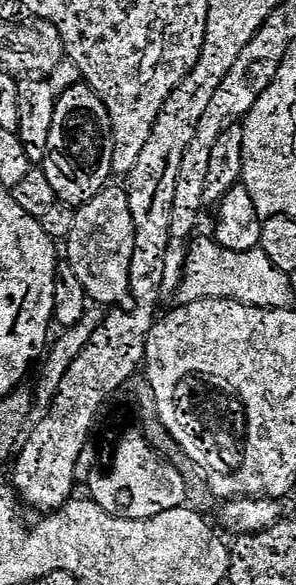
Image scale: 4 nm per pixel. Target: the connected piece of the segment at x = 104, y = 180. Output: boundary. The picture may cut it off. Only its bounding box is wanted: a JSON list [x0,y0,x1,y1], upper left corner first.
[42,82,112,210]

